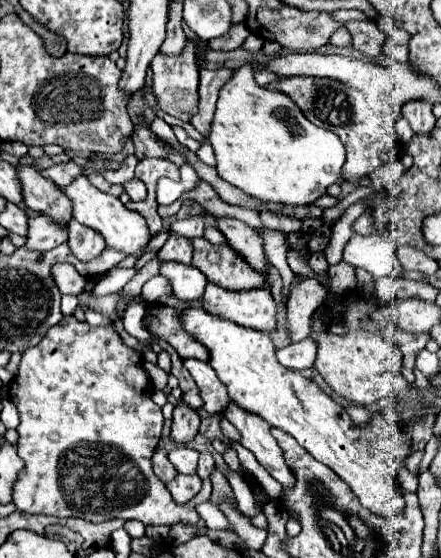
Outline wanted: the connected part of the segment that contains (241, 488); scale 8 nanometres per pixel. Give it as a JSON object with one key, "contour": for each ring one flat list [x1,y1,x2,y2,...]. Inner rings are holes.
{"contour":[[229,472,229,474,227,474,227,480,229,480,231,488,233,488,233,496,235,496,235,500,237,500,239,510,241,510,247,518,253,518,253,516,261,514,261,508,257,506,255,496,253,496,249,484,245,484,245,480,241,478,241,474]]}

